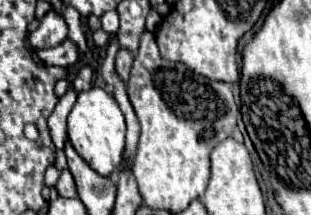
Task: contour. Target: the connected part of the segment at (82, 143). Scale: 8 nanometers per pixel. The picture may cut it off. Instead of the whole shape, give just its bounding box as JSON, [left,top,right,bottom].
[68,86,126,176]

